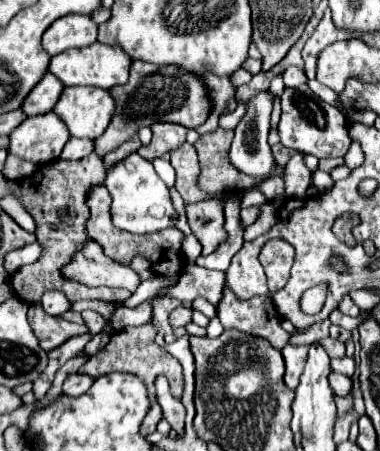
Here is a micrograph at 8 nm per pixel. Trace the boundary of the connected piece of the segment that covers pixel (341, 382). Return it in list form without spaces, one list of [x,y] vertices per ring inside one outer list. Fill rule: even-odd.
[[[330,372],[328,376],[328,382],[332,386],[332,390],[336,390],[336,394],[348,394],[348,390],[352,388],[352,378],[344,376],[344,374],[338,374],[338,372]]]

